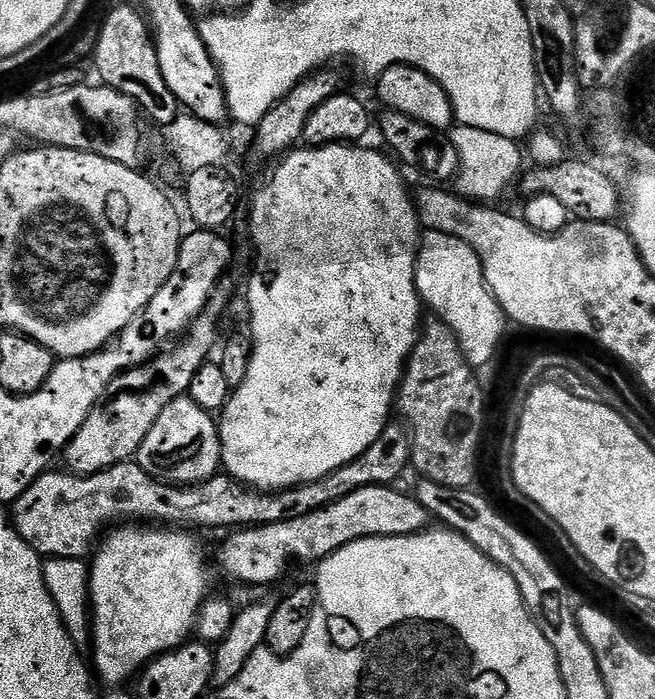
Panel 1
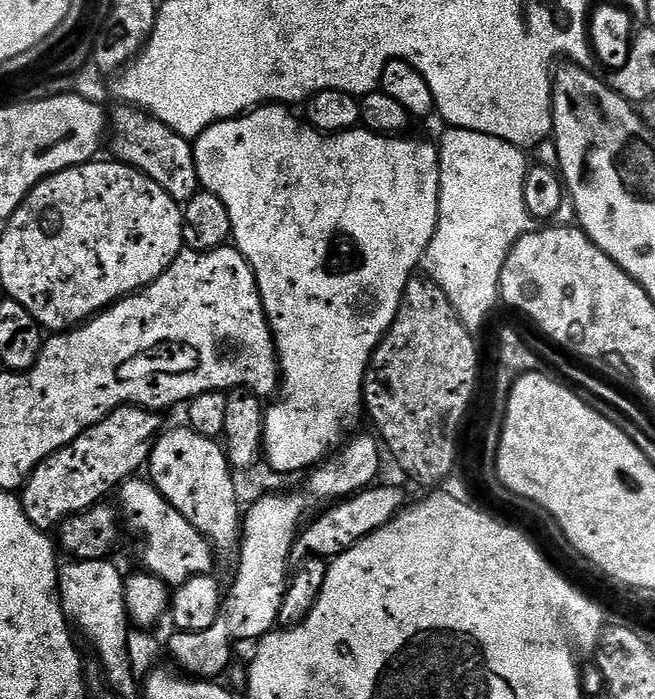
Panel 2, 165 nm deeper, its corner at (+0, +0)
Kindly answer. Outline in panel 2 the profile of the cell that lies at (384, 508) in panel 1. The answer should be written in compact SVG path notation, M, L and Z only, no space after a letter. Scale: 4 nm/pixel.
M133 478L125 480L118 489L118 497L120 496L119 511L122 513L123 523L140 539L140 560L144 563L143 571L150 576L157 576L163 584L175 586L185 584L191 576L206 576L213 571L212 567L218 559L217 553L212 547L212 543L201 534L194 526L190 526L190 522L186 522L186 518L182 518L182 514L178 514L178 510L174 510L174 506L165 498L151 479Z

